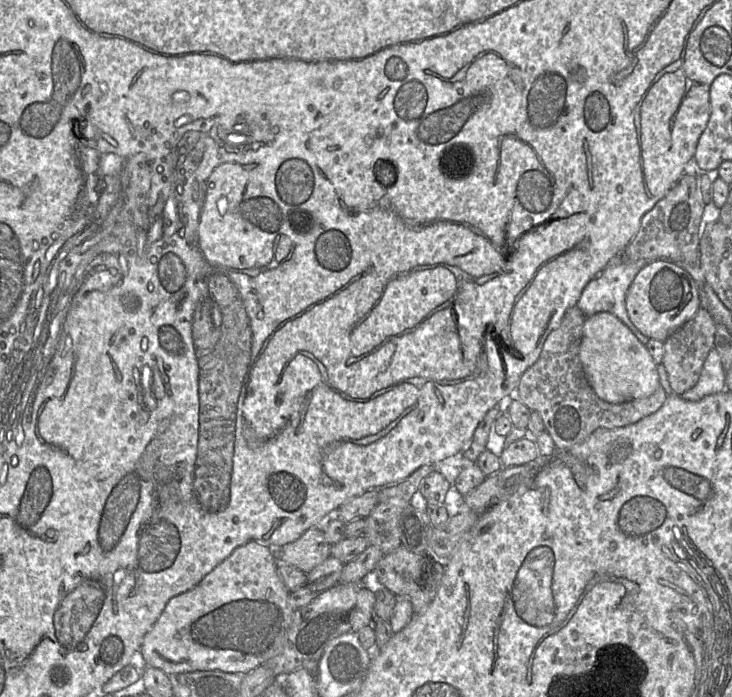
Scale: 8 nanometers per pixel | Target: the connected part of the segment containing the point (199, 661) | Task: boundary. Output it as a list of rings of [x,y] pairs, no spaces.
[[[249,542],[236,548],[225,560],[223,560],[210,573],[208,573],[194,588],[173,597],[168,601],[162,614],[152,629],[144,636],[140,652],[147,665],[160,669],[166,675],[215,670],[245,675],[257,667],[262,666],[268,660],[282,651],[287,641],[288,631],[292,622],[294,611],[295,610],[291,608],[289,604],[289,591],[278,575],[278,560],[276,557],[276,552],[272,548],[259,543]]]

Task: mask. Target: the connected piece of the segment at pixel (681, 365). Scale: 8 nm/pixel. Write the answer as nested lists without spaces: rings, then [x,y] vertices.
[[[700,308],[692,319],[672,333],[664,342],[664,364],[673,393],[681,395],[696,385],[705,359],[714,347],[716,323],[711,314]]]

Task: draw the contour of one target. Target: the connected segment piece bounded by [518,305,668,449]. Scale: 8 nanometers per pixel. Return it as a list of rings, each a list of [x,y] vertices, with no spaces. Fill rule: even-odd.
[[[577,305],[567,309],[559,327],[546,338],[538,360],[523,373],[518,385],[520,401],[530,411],[536,411],[540,414],[545,429],[552,437],[557,449],[567,449],[582,442],[599,428],[611,429],[634,424],[658,411],[668,398],[663,387],[659,386],[649,397],[620,404],[611,404],[600,399],[588,383],[579,357],[585,319],[586,316]]]

